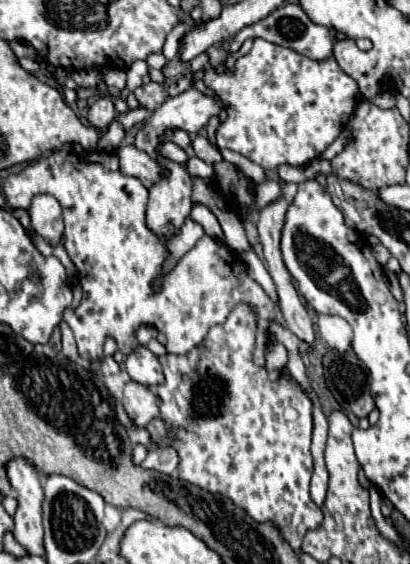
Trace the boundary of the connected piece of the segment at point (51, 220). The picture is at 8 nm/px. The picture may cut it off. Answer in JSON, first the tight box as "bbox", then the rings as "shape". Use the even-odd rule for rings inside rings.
{"bbox":[30,193,64,245],"shape":[[[48,193],[36,195],[30,203],[32,225],[40,237],[50,241],[50,245],[58,245],[58,241],[62,237],[64,223],[62,223],[60,211],[62,211],[60,203]]]}

